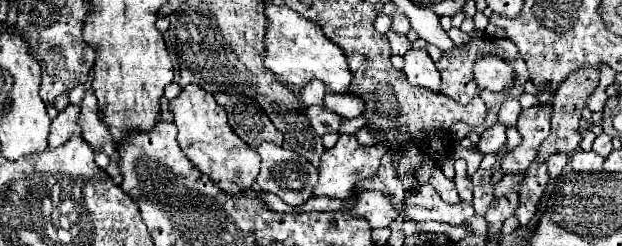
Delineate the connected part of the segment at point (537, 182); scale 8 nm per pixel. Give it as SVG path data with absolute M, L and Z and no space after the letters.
M532 165L520 183L520 207L516 211L516 217L522 227L532 223L532 217L536 215L536 207L544 195L544 189L548 185L548 171L546 165Z

